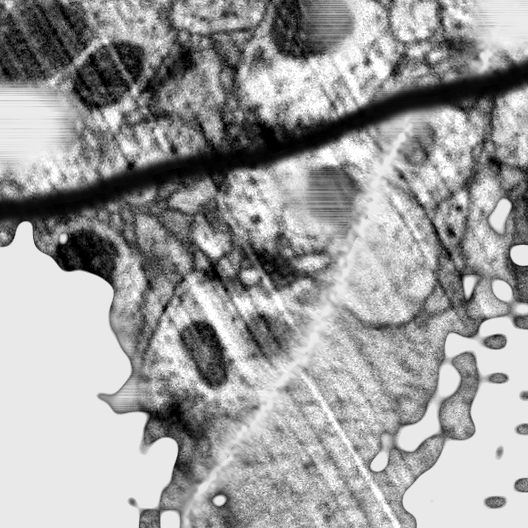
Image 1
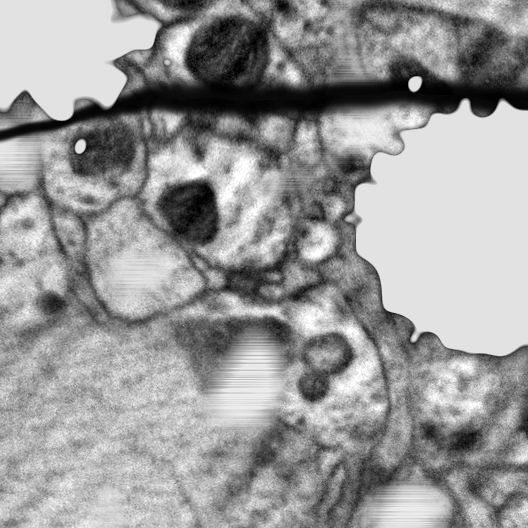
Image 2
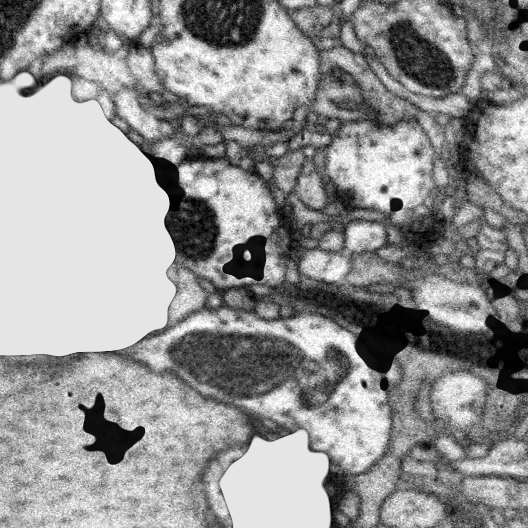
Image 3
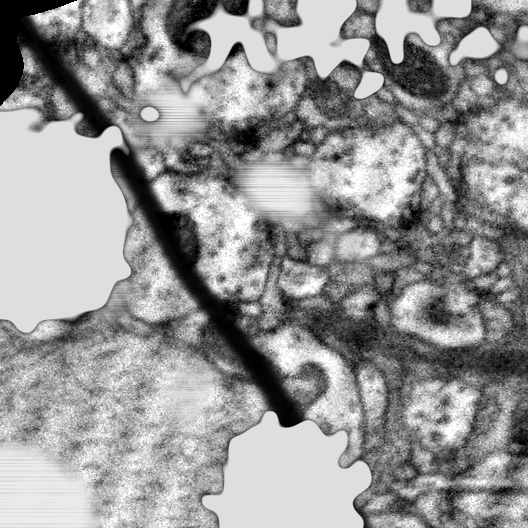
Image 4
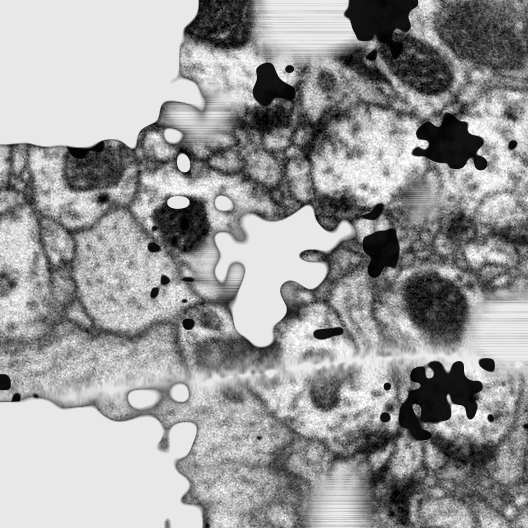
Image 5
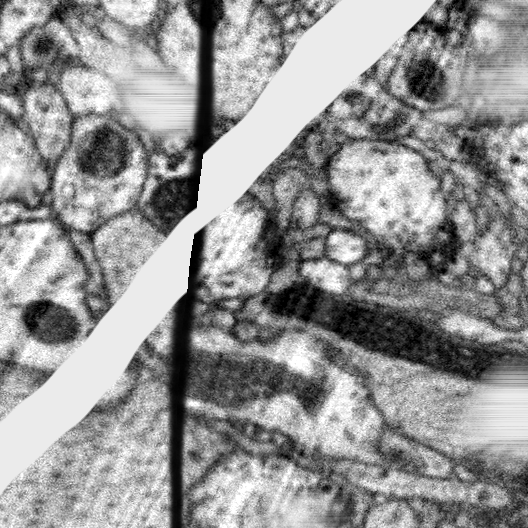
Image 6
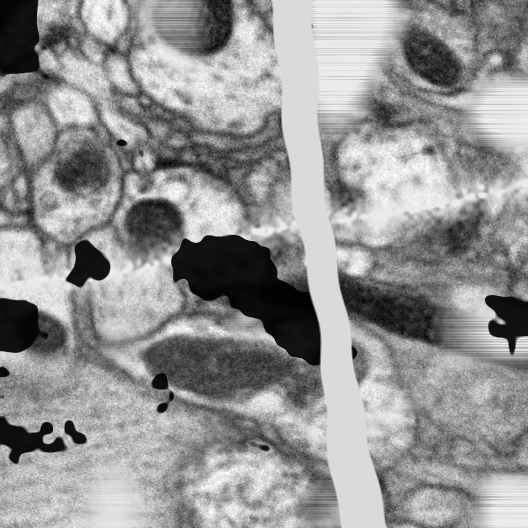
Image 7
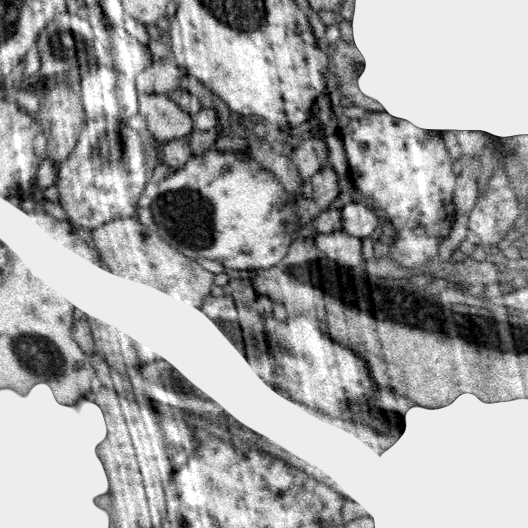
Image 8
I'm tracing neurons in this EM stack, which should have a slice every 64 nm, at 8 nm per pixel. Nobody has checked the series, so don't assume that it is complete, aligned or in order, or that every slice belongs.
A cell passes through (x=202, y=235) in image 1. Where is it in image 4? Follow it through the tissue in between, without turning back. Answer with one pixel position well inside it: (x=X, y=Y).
(x=297, y=280)

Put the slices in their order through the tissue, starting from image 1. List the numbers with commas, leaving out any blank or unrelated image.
1, 5, 2, 4, 3, 7, 6, 8

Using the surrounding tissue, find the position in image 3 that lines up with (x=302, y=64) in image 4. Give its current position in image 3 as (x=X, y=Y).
(x=316, y=55)

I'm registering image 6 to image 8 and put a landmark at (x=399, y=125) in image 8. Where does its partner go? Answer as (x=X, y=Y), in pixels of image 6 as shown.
(x=388, y=153)

